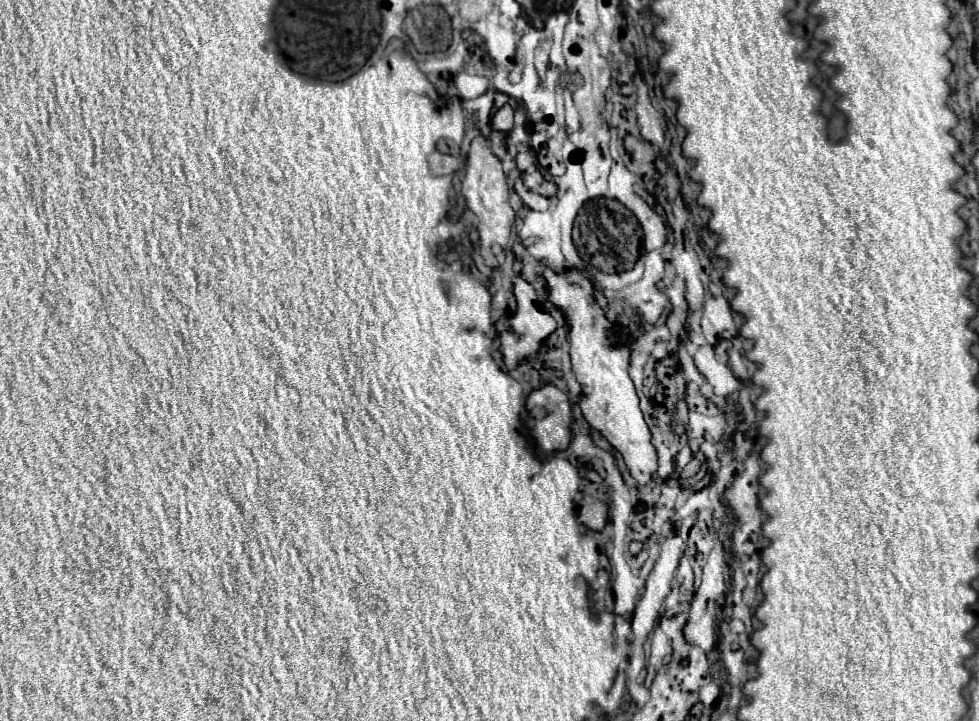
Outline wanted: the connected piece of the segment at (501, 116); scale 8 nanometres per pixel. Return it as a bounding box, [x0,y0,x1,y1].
[492,104,514,132]

